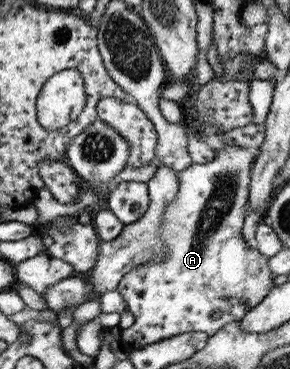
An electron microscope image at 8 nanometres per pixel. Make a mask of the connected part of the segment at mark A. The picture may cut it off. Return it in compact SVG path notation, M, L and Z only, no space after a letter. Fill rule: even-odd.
M232 142L220 146L218 150L214 150L215 157L212 161L206 162L206 164L190 164L187 168L184 168L181 172L176 174L176 180L178 180L178 193L174 195L172 201L166 203L166 209L162 211L162 221L160 221L160 240L166 248L166 257L162 261L154 261L150 259L148 263L138 263L138 265L132 267L128 274L123 274L118 285L116 285L116 292L121 294L122 300L126 302L126 311L132 314L134 323L130 327L121 329L120 342L122 348L127 352L138 350L146 344L152 344L158 342L162 338L168 338L178 333L186 333L192 331L203 332L207 336L216 334L223 325L234 320L240 320L244 317L246 312L249 312L253 306L256 306L258 302L262 300L268 294L268 291L274 286L272 278L274 275L270 272L267 265L267 258L260 254L252 245L249 245L241 233L241 228L244 222L245 214L248 210L248 185L250 182L250 168L253 162L253 157L258 153L256 150L249 149L248 147L236 146ZM218 311L220 316L216 319L210 318L211 313Z

